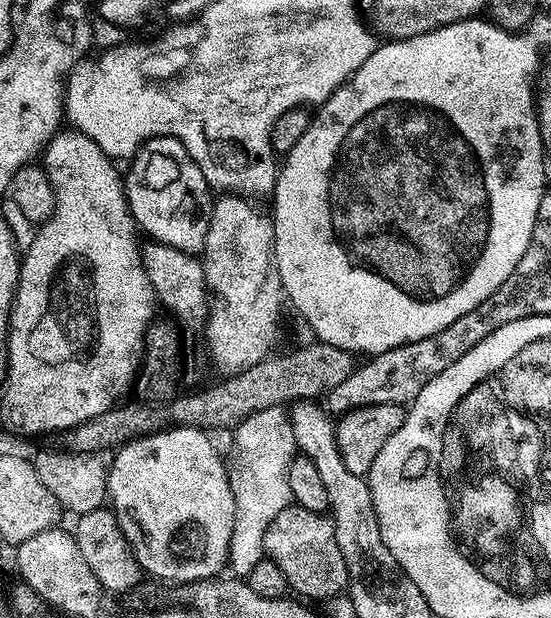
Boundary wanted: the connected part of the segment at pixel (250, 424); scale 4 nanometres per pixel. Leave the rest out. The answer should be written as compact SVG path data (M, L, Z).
M275 405L255 411L236 426L233 462L228 462L229 482L235 495L235 531L229 548L227 569L234 578L248 578L249 572L265 557L265 532L285 508L294 504L289 467L299 450L295 443L293 419L288 408Z

